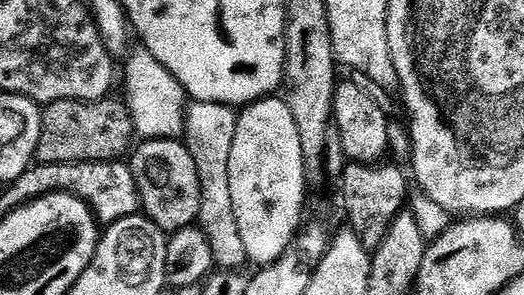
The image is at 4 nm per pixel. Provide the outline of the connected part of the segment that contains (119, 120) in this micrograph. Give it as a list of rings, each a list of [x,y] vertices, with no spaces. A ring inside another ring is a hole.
[[[107,97],[96,103],[87,103],[81,99],[65,99],[45,104],[37,162],[95,163],[121,160],[131,150],[130,138],[135,138],[136,132],[125,102],[113,103],[112,100]]]

